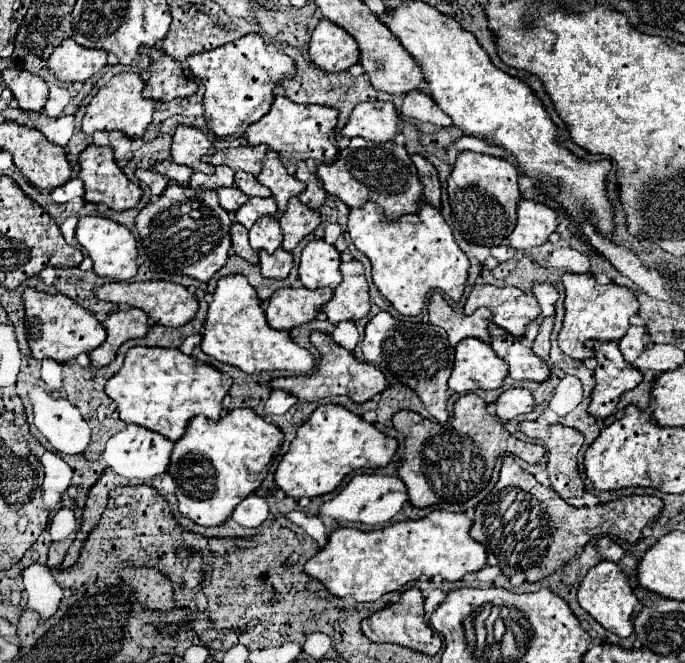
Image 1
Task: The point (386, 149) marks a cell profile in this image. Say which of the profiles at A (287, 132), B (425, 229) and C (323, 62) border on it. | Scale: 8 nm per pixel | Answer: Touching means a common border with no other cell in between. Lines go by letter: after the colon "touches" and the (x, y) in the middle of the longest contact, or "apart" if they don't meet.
A: touches (334, 161)
B: touches (384, 209)
C: apart

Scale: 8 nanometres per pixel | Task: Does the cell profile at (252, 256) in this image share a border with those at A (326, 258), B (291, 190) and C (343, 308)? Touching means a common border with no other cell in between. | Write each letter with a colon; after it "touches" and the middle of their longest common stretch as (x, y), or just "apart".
A: apart
B: apart
C: apart

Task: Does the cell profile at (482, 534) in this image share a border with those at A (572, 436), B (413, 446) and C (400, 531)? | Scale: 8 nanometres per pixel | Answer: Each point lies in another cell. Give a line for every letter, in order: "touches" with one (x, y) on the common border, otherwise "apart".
A: touches (564, 499)
B: touches (511, 456)
C: touches (478, 542)

